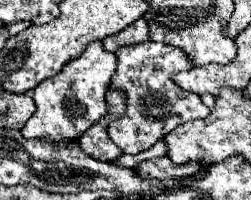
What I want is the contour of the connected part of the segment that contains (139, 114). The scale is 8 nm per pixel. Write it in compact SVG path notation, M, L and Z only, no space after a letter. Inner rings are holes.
M143 42L127 48L115 50L117 70L111 78L109 90L121 90L127 98L125 114L111 120L107 124L107 134L121 148L123 154L139 154L149 150L155 142L167 136L173 128L183 122L191 122L195 118L203 118L209 114L209 108L201 104L201 98L193 92L185 92L171 82L171 74L181 70L189 70L191 62L177 52L175 48L159 42Z

